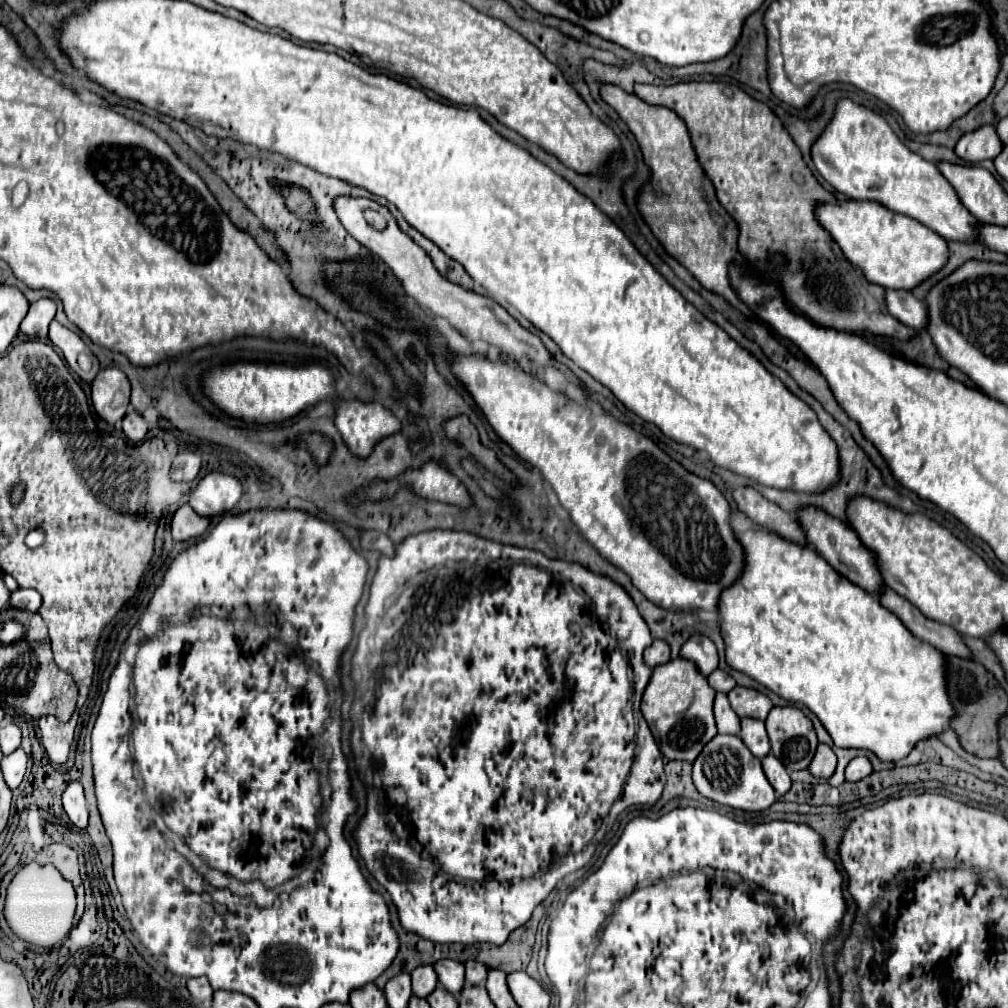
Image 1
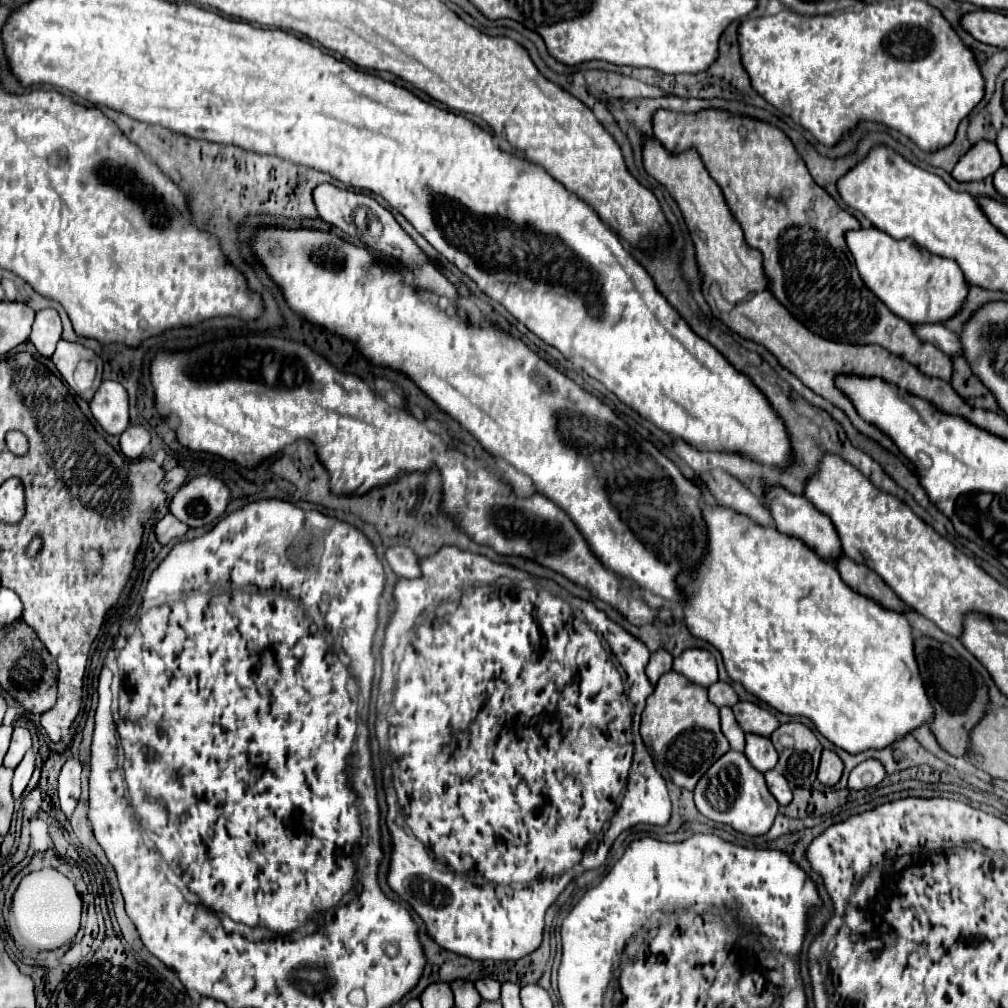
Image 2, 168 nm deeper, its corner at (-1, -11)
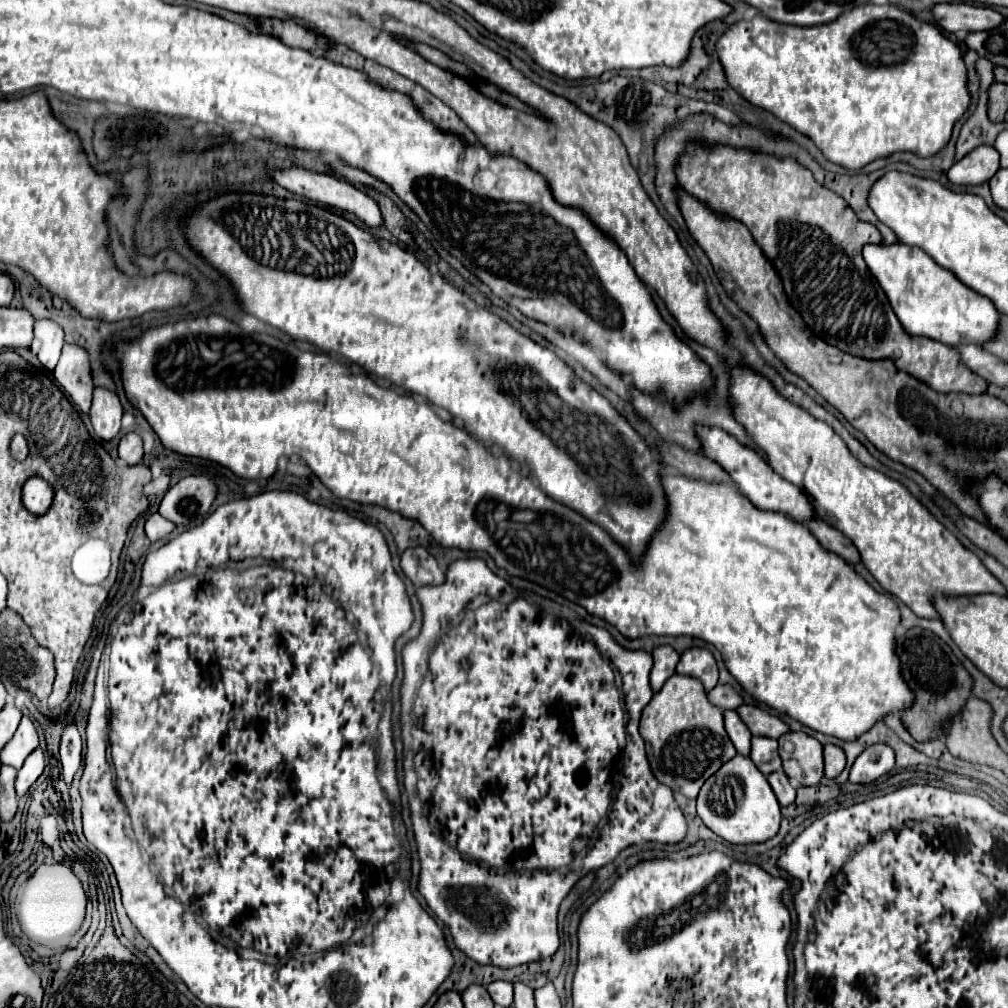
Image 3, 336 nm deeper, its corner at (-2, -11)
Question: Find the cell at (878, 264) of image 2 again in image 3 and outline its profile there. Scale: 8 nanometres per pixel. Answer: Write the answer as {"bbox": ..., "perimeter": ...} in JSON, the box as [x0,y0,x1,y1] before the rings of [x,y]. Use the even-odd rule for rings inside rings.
{"bbox":[863,244,999,346],"perimeter":[[[869,244],[863,248],[863,258],[887,292],[899,322],[911,336],[925,336],[945,346],[963,346],[971,342],[981,346],[997,336],[999,312],[993,302],[955,280],[951,272],[939,268],[939,264],[935,264],[935,260],[921,248],[906,244]]]}

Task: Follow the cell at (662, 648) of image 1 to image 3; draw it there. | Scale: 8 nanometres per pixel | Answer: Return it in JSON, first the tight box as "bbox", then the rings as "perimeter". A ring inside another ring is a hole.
{"bbox":[651,646,679,692],"perimeter":[[[659,646],[653,650],[653,670],[651,670],[651,688],[659,692],[667,678],[675,674],[675,666],[679,662],[679,654],[671,646]]]}

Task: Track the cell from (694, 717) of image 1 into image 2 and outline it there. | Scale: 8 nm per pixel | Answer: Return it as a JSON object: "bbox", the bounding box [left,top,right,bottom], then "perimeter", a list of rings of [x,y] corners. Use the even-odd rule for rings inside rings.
{"bbox":[640,672,730,790],"perimeter":[[[666,672],[648,696],[642,712],[640,734],[654,750],[654,764],[658,772],[666,780],[672,780],[676,786],[688,790],[694,790],[696,782],[710,768],[710,764],[730,750],[728,740],[720,732],[718,708],[708,700],[708,690],[686,680],[686,676],[678,672]]]}

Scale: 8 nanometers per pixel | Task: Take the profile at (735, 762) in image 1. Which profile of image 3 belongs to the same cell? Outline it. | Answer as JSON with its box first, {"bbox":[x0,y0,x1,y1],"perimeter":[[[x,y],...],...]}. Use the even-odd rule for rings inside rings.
{"bbox":[697,754,781,844],"perimeter":[[[741,754],[723,764],[723,768],[703,784],[697,796],[697,814],[709,830],[731,844],[765,842],[777,834],[781,822],[781,806],[767,778],[757,770],[751,758]]]}

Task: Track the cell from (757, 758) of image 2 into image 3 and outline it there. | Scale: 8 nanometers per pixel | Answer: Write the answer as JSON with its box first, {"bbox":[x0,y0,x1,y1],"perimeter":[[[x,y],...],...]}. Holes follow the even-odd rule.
{"bbox":[749,736,781,776],"perimeter":[[[763,736],[751,738],[751,756],[749,758],[765,776],[781,770],[781,758],[779,758],[777,748],[779,748],[779,744],[773,738],[763,738]]]}

